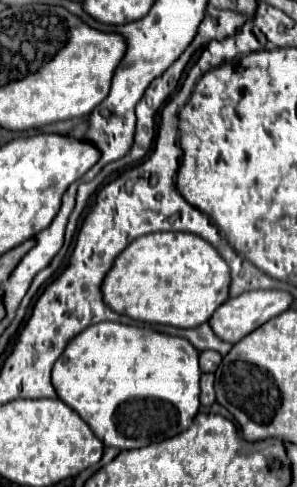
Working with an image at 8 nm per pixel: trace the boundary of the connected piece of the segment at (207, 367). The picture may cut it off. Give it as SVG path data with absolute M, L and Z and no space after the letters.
M203 351L199 355L199 363L201 363L203 373L213 373L213 369L217 369L217 365L221 363L221 355L215 351Z

